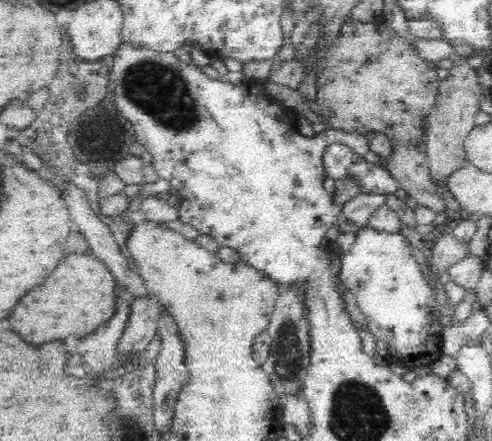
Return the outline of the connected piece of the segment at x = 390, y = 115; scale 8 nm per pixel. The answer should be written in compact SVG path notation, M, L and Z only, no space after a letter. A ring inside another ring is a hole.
M346 21L342 27L342 38L334 48L328 52L328 66L317 78L317 105L330 124L330 128L347 133L358 133L366 136L368 132L384 133L393 142L393 153L387 160L387 172L403 188L409 196L416 200L418 206L430 209L436 214L448 212L446 200L436 191L426 160L425 151L418 151L414 147L416 136L425 132L426 117L431 113L437 100L437 88L440 80L437 70L432 64L427 64L416 55L413 47L404 39L396 36L386 23L371 21L370 23L352 23Z

